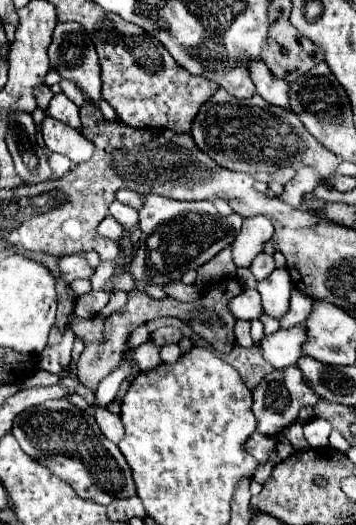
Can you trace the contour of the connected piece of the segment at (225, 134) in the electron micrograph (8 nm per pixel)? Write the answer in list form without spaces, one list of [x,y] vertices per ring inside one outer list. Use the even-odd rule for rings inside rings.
[[[219,88],[195,116],[191,136],[199,150],[211,156],[217,164],[235,172],[275,172],[275,168],[281,166],[297,170],[311,164],[327,180],[339,164],[339,158],[319,144],[293,112],[277,108],[257,94],[247,100],[237,100],[227,90]]]

